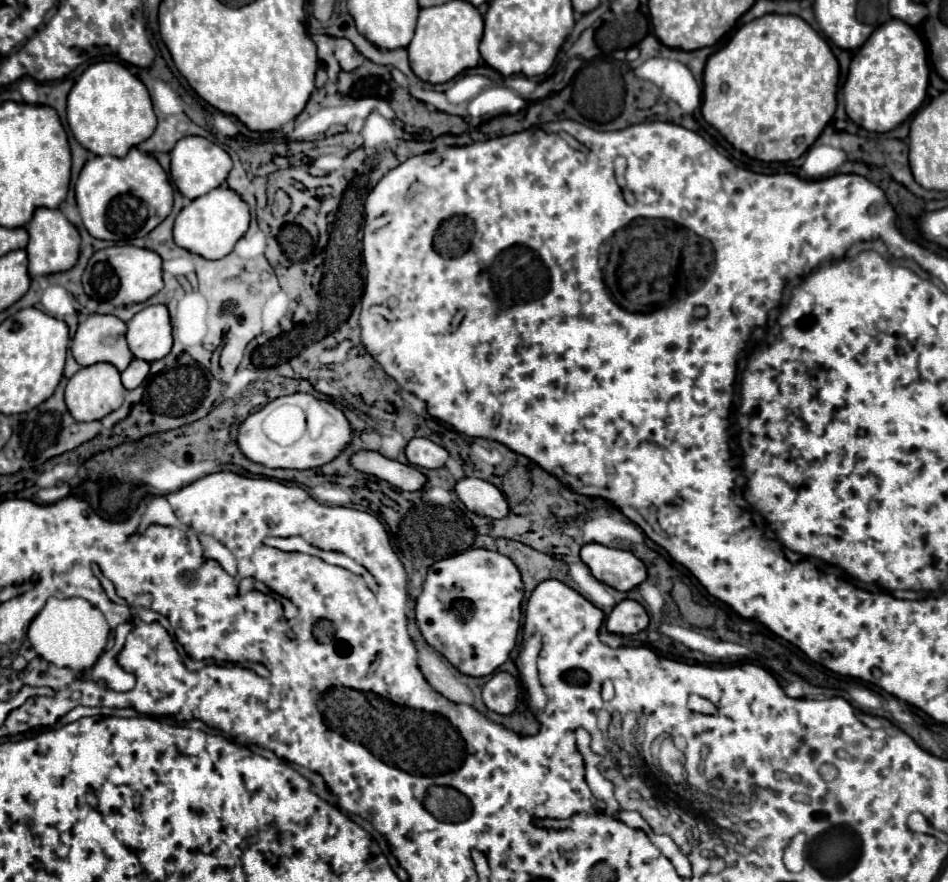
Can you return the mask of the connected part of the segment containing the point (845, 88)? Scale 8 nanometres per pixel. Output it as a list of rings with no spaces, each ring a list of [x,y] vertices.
[[[891,19],[883,23],[883,27],[877,27],[875,35],[871,35],[871,39],[867,39],[867,43],[855,51],[847,79],[839,89],[838,98],[844,103],[845,111],[853,123],[867,131],[885,133],[901,125],[907,117],[912,118],[915,111],[921,109],[927,97],[929,74],[928,52],[922,37],[913,27],[907,27],[907,23]]]

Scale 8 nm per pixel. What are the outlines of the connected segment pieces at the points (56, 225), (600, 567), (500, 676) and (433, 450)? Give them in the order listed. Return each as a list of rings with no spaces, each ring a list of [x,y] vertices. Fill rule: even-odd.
[[[39,207],[33,215],[33,219],[25,225],[29,233],[29,243],[27,243],[27,255],[29,255],[29,275],[51,275],[59,271],[69,271],[77,263],[79,257],[79,231],[75,225],[59,211],[59,209],[47,209]]]
[[[587,543],[581,549],[583,563],[605,585],[617,591],[633,591],[647,579],[647,567],[631,551]]]
[[[495,673],[483,687],[483,701],[487,709],[511,715],[517,709],[519,701],[519,681],[511,673]]]
[[[423,437],[411,439],[405,447],[405,455],[411,465],[425,467],[425,469],[441,469],[441,467],[445,467],[445,463],[449,459],[447,449],[443,449],[441,445],[429,441],[429,439],[423,439]]]

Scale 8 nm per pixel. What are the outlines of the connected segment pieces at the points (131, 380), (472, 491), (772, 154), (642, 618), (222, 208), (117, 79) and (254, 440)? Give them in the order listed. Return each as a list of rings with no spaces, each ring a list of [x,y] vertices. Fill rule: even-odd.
[[[133,359],[131,365],[121,373],[121,379],[127,389],[135,389],[147,379],[147,375],[149,375],[149,363],[143,359]]]
[[[463,477],[455,485],[455,491],[465,507],[481,517],[505,519],[509,515],[509,503],[505,495],[489,481]]]
[[[763,15],[745,23],[725,47],[713,53],[703,77],[703,119],[735,149],[759,161],[791,161],[801,157],[831,121],[837,105],[839,63],[827,41],[797,15]]]
[[[625,599],[607,617],[607,629],[617,635],[635,635],[649,625],[649,615],[641,603]]]
[[[221,185],[213,191],[209,191],[207,195],[193,199],[177,215],[173,237],[179,247],[189,249],[191,253],[197,253],[205,259],[221,259],[227,253],[231,253],[235,243],[247,233],[249,221],[251,221],[249,205],[241,199],[241,195],[237,191],[231,191],[231,187]]]
[[[117,61],[89,65],[67,97],[67,121],[75,139],[95,155],[123,157],[131,147],[149,139],[157,127],[145,83]]]
[[[295,393],[295,395],[287,395],[287,397],[279,397],[279,399],[275,399],[275,401],[271,401],[269,405],[265,405],[261,411],[257,411],[255,415],[249,415],[247,419],[245,419],[245,423],[239,427],[239,439],[237,439],[237,443],[239,443],[239,449],[245,453],[245,457],[249,457],[251,461],[255,461],[255,463],[261,463],[261,465],[265,465],[265,467],[281,467],[281,469],[313,469],[313,467],[321,467],[321,465],[325,465],[325,463],[331,463],[335,457],[339,457],[343,451],[345,451],[345,447],[351,443],[351,439],[353,439],[353,427],[351,427],[351,423],[347,421],[347,417],[343,415],[343,411],[339,411],[333,403],[329,403],[329,401],[319,401],[319,399],[315,399],[313,395],[305,395],[305,393]],[[317,403],[321,403],[321,409],[325,407],[325,413],[327,415],[331,415],[333,417],[333,423],[329,423],[329,425],[325,425],[323,427],[323,431],[321,431],[321,435],[319,437],[313,437],[311,433],[305,433],[301,439],[297,439],[297,437],[293,437],[291,433],[289,433],[289,429],[287,429],[287,421],[285,423],[281,423],[281,419],[277,421],[277,415],[281,415],[281,411],[285,409],[285,407],[299,407],[299,409],[303,409],[305,413],[311,409],[311,407],[315,407]],[[271,439],[277,439],[277,441],[281,441],[281,443],[285,443],[285,441],[293,441],[293,439],[297,439],[297,441],[293,441],[291,445],[279,445],[279,443],[275,443],[275,441],[271,441]]]

